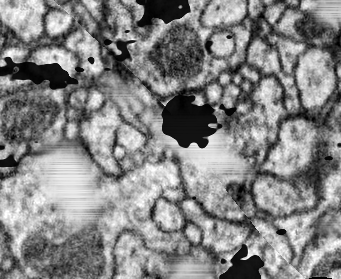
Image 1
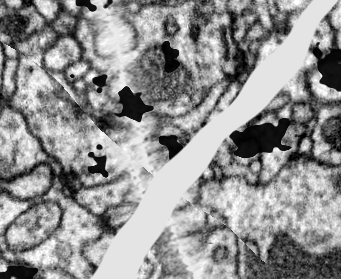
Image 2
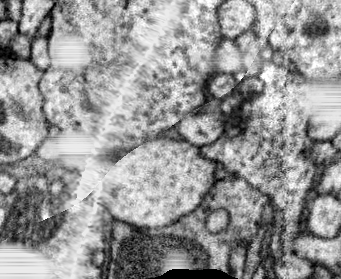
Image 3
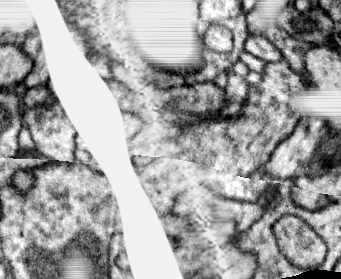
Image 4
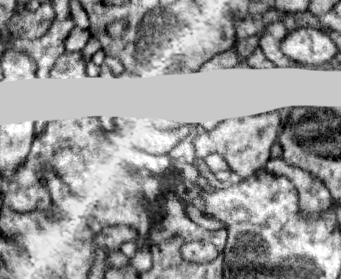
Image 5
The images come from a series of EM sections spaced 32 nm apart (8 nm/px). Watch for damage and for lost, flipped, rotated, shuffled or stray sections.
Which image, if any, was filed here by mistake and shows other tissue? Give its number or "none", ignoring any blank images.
3

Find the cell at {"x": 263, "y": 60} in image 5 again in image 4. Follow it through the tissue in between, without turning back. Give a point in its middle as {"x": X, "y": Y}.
{"x": 38, "y": 96}

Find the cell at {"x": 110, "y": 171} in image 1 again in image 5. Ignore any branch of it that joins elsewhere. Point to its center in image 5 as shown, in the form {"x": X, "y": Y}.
{"x": 245, "y": 141}

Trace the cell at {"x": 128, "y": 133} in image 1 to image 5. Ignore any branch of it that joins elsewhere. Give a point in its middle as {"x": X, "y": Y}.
{"x": 214, "y": 162}

